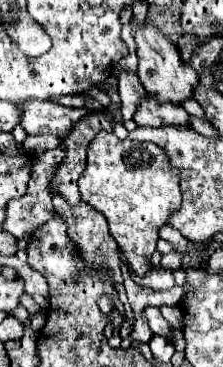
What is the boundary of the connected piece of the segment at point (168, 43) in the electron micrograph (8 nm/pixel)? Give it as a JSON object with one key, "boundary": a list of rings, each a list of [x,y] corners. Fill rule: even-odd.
{"boundary":[[[140,22],[140,28],[134,32],[134,38],[138,44],[138,58],[140,58],[138,76],[140,76],[140,82],[144,84],[144,88],[150,94],[156,94],[160,100],[170,100],[174,104],[180,104],[182,100],[190,98],[198,84],[198,74],[180,56],[178,46],[150,22]]]}

